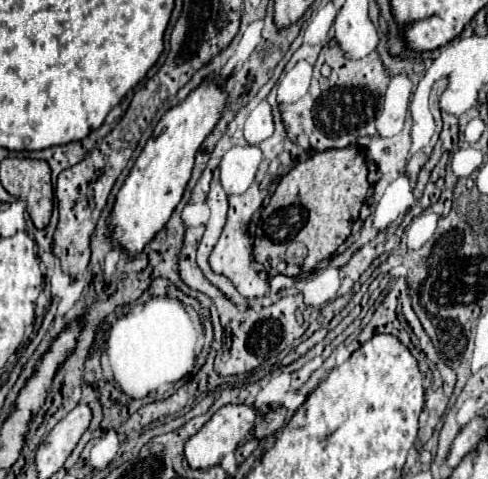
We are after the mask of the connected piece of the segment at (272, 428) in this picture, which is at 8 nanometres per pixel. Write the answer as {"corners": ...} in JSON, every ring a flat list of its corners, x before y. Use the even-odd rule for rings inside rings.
{"corners":[[285,407,271,409,269,413,265,413,257,421,257,425,255,425,255,437,263,439,263,437,269,437,269,435,275,435,285,425,285,417,287,417,287,409]]}

